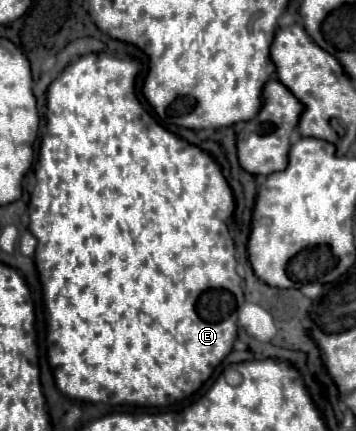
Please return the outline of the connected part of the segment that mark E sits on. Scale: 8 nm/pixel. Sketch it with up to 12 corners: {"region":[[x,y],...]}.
{"region":[[91,53],[47,89],[37,357],[171,407],[243,303],[211,155]]}

